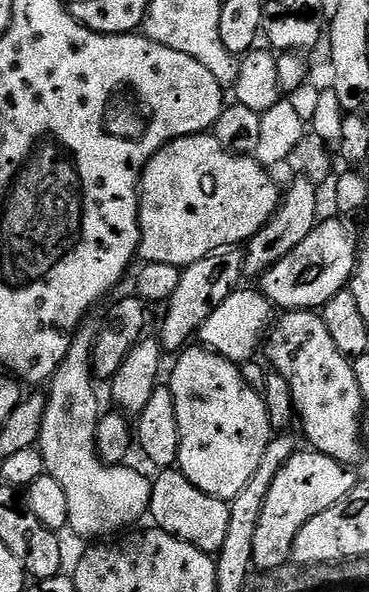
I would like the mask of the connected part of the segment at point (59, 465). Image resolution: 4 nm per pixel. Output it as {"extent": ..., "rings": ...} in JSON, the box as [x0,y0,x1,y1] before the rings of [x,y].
{"extent":[36,319,152,539],"rings":[[[87,319],[74,330],[68,353],[48,382],[50,393],[45,394],[46,410],[36,448],[42,454],[45,472],[60,483],[64,499],[68,499],[69,532],[78,537],[110,539],[129,530],[133,526],[130,524],[149,510],[152,481],[140,470],[129,469],[129,464],[106,465],[98,458],[94,440],[100,408],[92,372],[92,352],[98,330],[92,321]]]}

